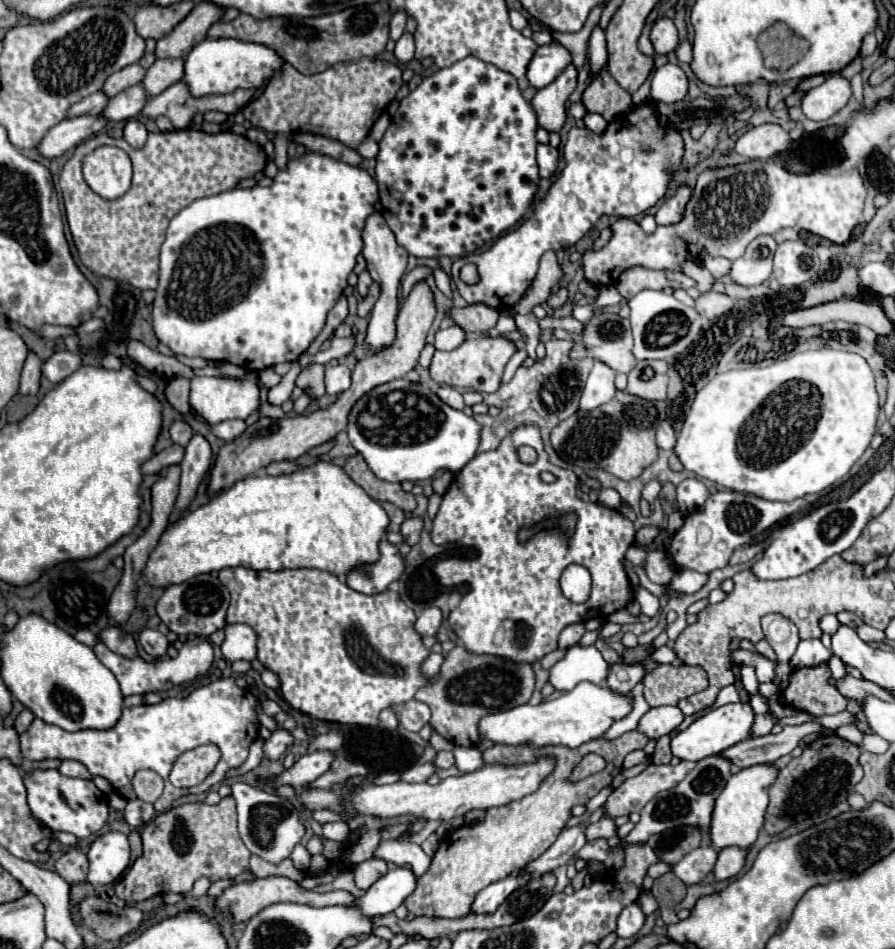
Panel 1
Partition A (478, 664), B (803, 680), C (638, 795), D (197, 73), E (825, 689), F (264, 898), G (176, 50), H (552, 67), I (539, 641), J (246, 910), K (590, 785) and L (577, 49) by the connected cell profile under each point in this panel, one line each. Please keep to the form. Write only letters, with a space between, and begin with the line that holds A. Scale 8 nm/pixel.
A
B E
C
D
F J
G
H
I
K
L

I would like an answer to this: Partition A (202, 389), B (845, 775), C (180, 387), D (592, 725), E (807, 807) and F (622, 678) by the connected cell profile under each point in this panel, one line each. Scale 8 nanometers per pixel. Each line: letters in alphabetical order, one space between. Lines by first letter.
A
B E
C
D
F

